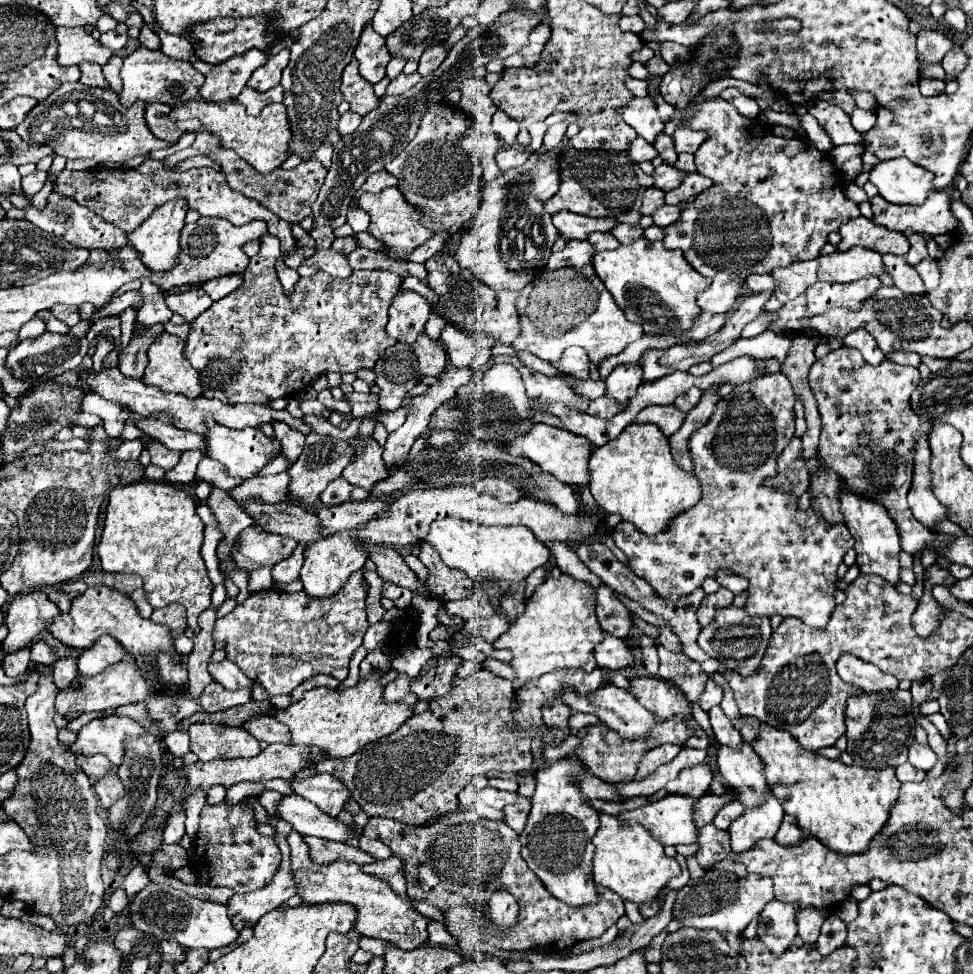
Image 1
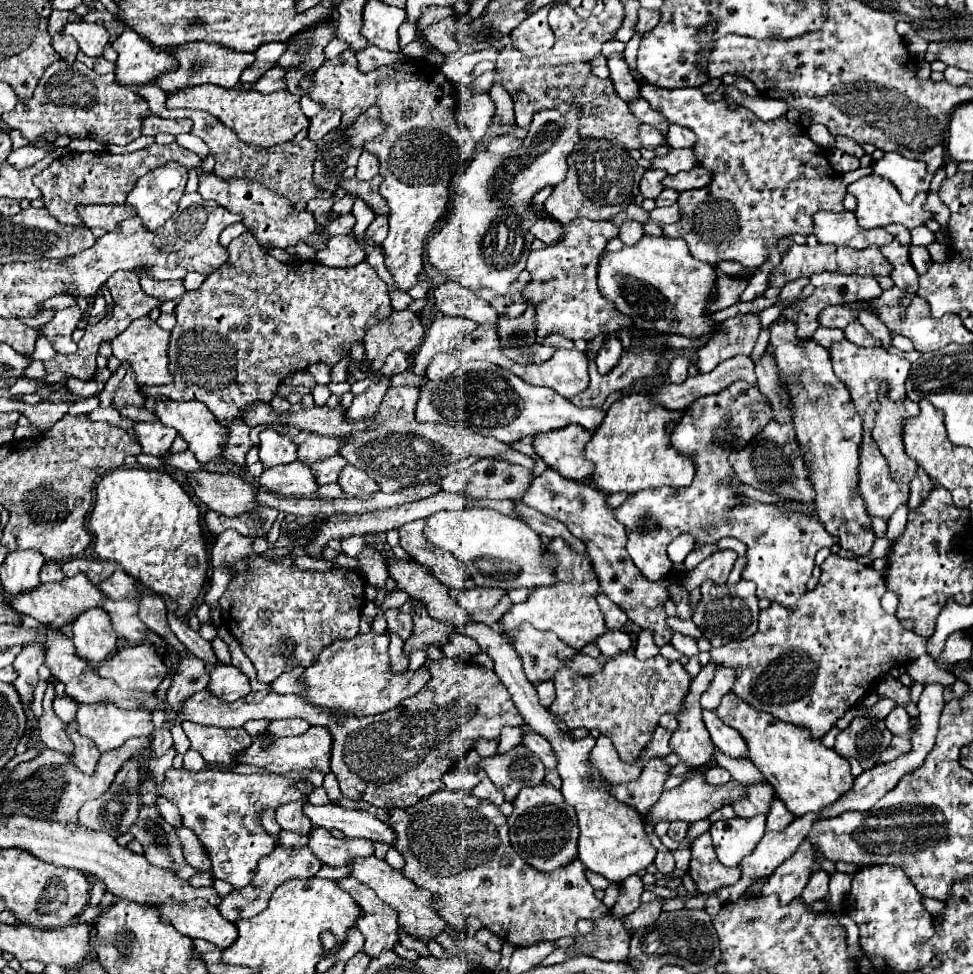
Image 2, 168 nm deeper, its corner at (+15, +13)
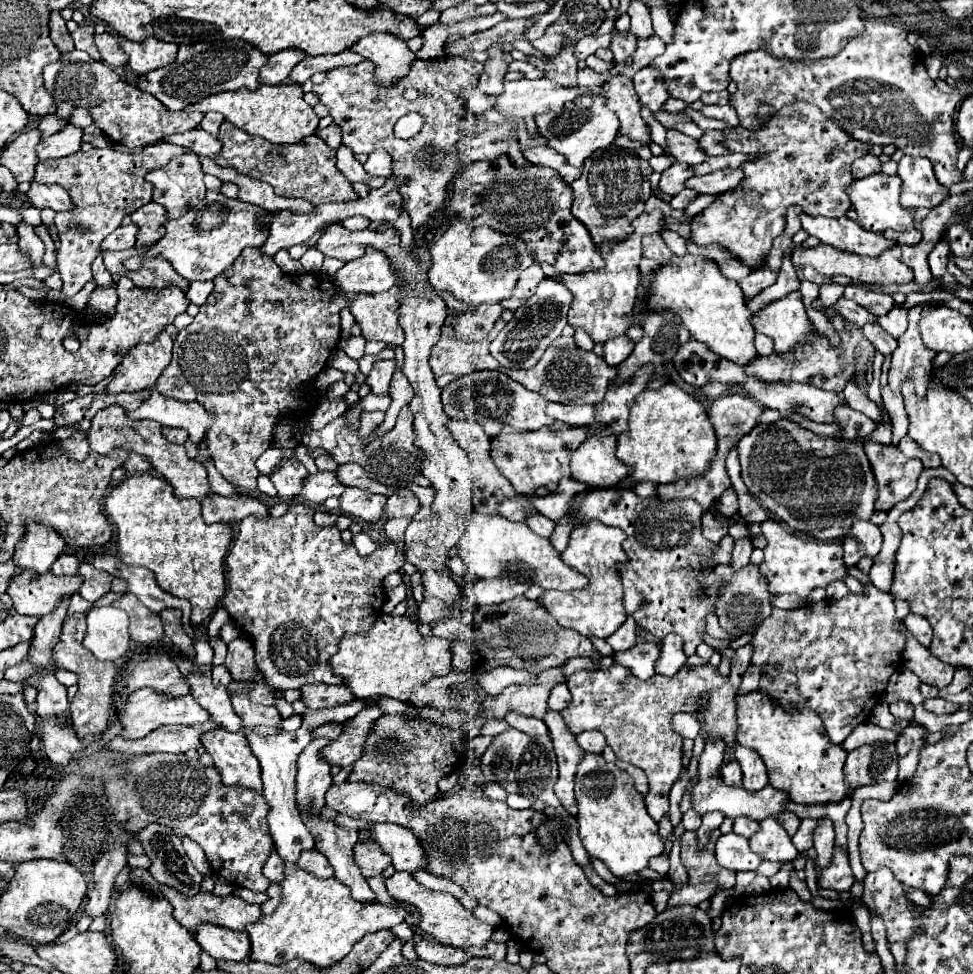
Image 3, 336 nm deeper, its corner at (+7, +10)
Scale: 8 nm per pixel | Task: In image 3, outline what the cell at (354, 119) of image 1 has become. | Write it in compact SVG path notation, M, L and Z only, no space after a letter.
M336 123L328 125L326 129L318 129L316 135L318 135L328 147L332 147L332 149L338 149L338 147L342 145L342 131L338 129Z

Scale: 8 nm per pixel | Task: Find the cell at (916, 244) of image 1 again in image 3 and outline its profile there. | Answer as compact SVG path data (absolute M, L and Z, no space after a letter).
M910 229L910 231L904 231L904 233L890 231L888 237L894 239L898 245L916 245L920 241L920 231L918 229Z

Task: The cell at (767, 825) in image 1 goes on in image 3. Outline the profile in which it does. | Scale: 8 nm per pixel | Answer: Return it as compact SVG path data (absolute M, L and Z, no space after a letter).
M736 833L722 835L716 841L716 859L718 865L730 871L756 871L760 865L760 857L754 855L748 847L748 839Z

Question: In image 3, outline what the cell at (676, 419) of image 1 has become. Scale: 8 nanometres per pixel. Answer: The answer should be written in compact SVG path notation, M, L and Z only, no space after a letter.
M846 321L844 333L840 333L838 347L832 347L828 339L824 339L822 335L816 333L816 337L812 337L812 341L808 341L808 345L796 347L788 361L770 363L768 359L756 359L746 367L746 371L748 371L748 375L758 375L766 381L796 381L796 383L808 383L808 385L814 385L814 387L820 387L826 391L840 393L844 389L844 385L854 379L854 375L856 375L856 383L862 381L860 383L862 389L868 387L866 367L868 367L868 363L874 361L874 355L876 355L876 349L872 349L872 343L860 333L860 327Z

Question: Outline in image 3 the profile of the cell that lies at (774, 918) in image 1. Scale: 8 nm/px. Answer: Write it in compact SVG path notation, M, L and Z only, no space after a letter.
M828 817L818 819L818 827L814 833L814 847L818 851L816 857L816 869L826 869L832 859L832 847L834 847L834 825Z

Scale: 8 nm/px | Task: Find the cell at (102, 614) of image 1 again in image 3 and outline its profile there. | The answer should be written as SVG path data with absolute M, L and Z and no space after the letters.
M52 571L44 577L30 577L32 573L18 573L10 579L6 593L10 595L14 609L20 615L46 615L64 595L78 593L82 579L80 575L54 575Z

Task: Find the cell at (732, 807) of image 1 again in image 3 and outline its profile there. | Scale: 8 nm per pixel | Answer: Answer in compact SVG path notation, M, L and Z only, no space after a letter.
M740 817L734 819L734 831L736 831L738 835L744 835L746 839L750 839L750 835L756 833L756 829L758 829L758 823L752 821L752 819L748 819L748 817L746 817L746 819L744 819L744 817L742 817L742 819L740 819Z

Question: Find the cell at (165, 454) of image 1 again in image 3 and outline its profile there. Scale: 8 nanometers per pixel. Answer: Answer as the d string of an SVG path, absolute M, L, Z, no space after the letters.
M162 427L162 433L170 443L178 443L178 445L182 445L188 439L184 429L176 429L176 427Z

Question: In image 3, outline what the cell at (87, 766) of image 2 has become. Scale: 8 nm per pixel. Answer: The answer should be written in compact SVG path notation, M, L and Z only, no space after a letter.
M74 613L64 621L60 641L52 653L52 663L58 669L72 671L78 675L78 693L70 701L70 717L72 717L72 727L78 737L84 737L88 733L102 733L108 727L110 721L110 709L112 709L112 687L114 679L118 675L118 665L112 661L98 661L84 645L84 633L86 633L86 615L84 613Z

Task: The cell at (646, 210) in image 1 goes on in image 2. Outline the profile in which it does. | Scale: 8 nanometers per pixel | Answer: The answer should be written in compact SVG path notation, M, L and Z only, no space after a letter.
M646 170L640 180L640 194L644 198L656 198L664 188L660 186L660 180L664 178L664 170Z

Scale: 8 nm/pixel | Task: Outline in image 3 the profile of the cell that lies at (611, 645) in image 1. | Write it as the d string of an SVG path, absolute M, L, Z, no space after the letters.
M642 643L640 647L634 647L630 651L614 653L614 659L620 665L632 669L632 673L636 673L636 677L640 677L640 679L648 679L656 673L654 671L656 657L660 657L660 645L658 643Z

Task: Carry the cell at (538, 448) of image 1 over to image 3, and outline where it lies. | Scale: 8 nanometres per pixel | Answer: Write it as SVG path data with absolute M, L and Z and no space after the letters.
M592 435L572 453L572 479L590 487L614 487L628 477L628 465L616 457L616 435Z

